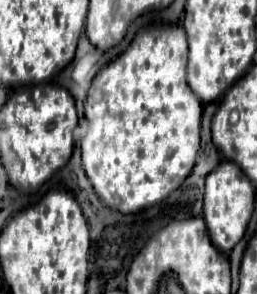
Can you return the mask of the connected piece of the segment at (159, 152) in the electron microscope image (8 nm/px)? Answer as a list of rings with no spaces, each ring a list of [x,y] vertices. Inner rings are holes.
[[[161,25],[141,29],[133,43],[93,79],[85,101],[85,119],[89,131],[81,143],[83,169],[97,197],[111,209],[129,215],[149,209],[167,199],[191,173],[199,153],[201,103],[185,79],[187,73],[187,37],[181,25]]]

